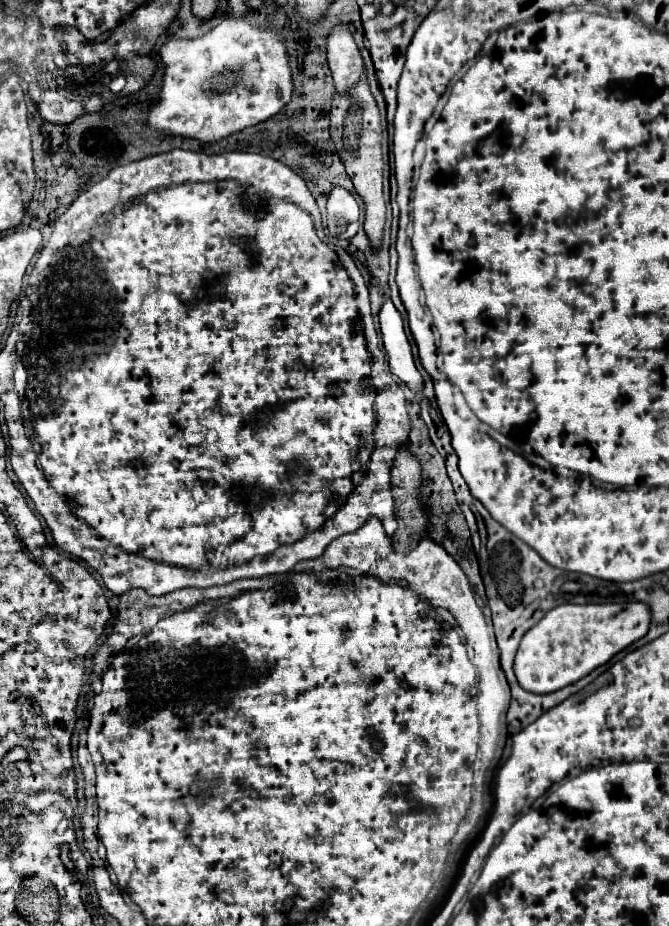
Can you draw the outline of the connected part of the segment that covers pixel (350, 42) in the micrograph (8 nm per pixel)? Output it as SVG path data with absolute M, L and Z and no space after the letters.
M334 28L334 32L328 36L328 66L340 94L354 88L364 72L358 46L346 28Z

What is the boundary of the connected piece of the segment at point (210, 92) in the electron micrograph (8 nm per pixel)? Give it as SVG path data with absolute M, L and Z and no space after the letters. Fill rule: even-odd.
M226 16L216 28L196 40L168 40L160 48L164 62L164 84L160 102L150 108L148 126L174 136L190 136L200 142L222 140L234 132L268 120L292 98L292 74L284 40L278 30L258 30L248 26L248 18Z

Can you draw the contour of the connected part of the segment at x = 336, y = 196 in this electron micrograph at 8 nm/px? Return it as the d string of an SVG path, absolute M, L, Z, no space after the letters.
M334 188L328 196L328 230L330 236L338 240L350 240L360 224L360 208L350 192L344 188Z

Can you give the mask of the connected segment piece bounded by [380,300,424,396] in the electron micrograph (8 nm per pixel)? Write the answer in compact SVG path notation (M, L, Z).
M388 300L382 306L380 312L380 328L382 328L382 342L388 354L390 362L390 372L398 376L414 394L422 394L424 380L420 372L416 370L414 358L412 358L412 348L410 342L404 334L404 322L400 312L394 308L392 300Z

